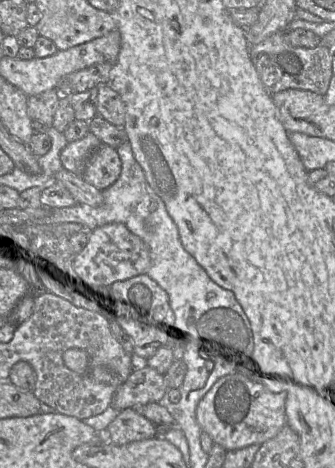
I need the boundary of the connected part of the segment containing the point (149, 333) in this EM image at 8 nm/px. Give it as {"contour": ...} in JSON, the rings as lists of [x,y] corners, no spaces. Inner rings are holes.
{"contour":[[[147,274],[116,282],[109,290],[105,315],[121,334],[123,348],[131,355],[131,363],[132,359],[149,358],[157,348],[160,336],[174,324],[167,292]]]}

